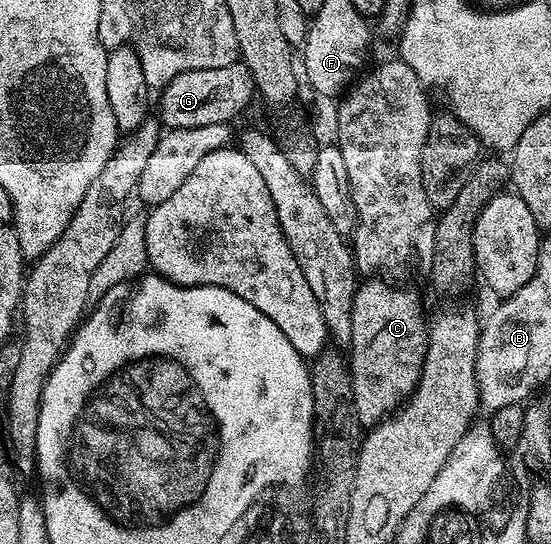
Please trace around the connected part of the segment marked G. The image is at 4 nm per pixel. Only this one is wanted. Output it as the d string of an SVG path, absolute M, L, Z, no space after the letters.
M242 60L225 67L209 67L178 73L168 85L163 86L159 97L158 120L167 129L205 127L209 123L222 125L234 122L234 117L256 96L255 80Z

